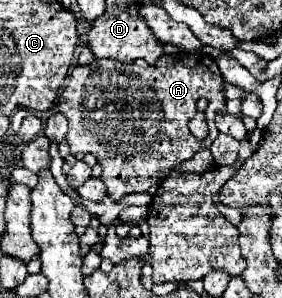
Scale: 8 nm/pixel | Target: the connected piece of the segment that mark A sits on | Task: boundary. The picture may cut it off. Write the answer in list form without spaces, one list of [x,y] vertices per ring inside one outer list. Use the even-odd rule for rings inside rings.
[[[201,51],[163,55],[155,67],[145,63],[143,59],[131,63],[119,63],[115,59],[95,59],[89,65],[75,65],[69,77],[69,85],[59,91],[57,111],[63,113],[69,121],[65,141],[71,147],[71,155],[95,155],[103,169],[101,181],[107,187],[107,197],[111,197],[113,201],[121,201],[125,195],[149,191],[153,185],[159,185],[167,175],[171,175],[171,171],[177,171],[177,167],[183,161],[191,159],[197,151],[211,147],[211,143],[219,135],[215,127],[215,115],[225,111],[223,77],[215,59]],[[199,99],[207,99],[205,115],[209,135],[203,141],[197,141],[187,127],[197,113]]]

